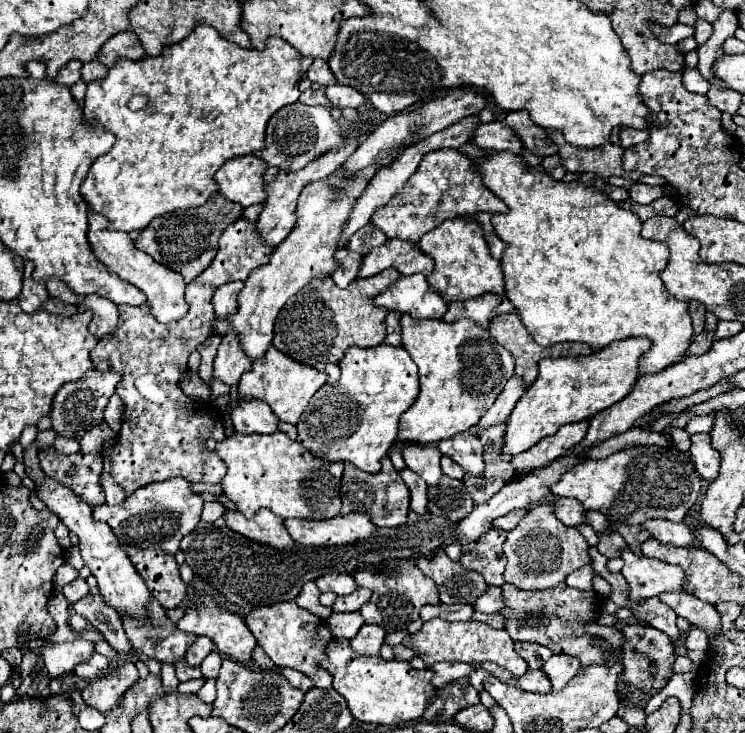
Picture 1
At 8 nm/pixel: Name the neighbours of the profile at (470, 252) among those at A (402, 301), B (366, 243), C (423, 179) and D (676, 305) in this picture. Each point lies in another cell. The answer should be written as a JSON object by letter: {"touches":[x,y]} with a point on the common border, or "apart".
{"A":{"touches":[436,290]},"B":"apart","C":{"touches":[442,222]},"D":{"touches":[503,276]}}

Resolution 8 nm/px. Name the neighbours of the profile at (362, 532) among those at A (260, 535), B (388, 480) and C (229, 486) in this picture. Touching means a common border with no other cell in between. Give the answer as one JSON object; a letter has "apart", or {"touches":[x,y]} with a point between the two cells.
{"A":{"touches":[288,532]},"B":{"touches":[364,513]},"C":{"touches":[311,519]}}

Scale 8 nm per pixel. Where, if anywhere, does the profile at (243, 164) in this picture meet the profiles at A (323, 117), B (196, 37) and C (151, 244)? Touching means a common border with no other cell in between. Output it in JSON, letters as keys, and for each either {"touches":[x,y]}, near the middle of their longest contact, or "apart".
{"A":{"touches":[262,159]},"B":{"touches":[224,163]},"C":{"touches":[230,199]}}

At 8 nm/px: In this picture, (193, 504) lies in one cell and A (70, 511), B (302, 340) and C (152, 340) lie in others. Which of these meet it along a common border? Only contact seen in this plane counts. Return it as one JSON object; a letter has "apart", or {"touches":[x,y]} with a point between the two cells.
{"A":{"touches":[107,524]},"B":"apart","C":{"touches":[161,481]}}

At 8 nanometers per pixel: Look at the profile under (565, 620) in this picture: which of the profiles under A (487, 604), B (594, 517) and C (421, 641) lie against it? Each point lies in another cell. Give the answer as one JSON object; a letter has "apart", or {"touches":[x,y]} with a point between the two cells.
{"A":{"touches":[502,599]},"B":"apart","C":{"touches":[509,635]}}

